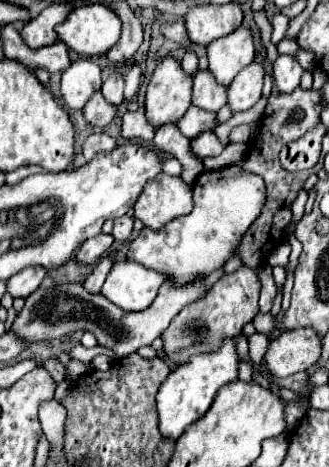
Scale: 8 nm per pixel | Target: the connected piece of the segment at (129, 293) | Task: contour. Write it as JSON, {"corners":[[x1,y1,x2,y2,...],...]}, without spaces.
{"corners":[[116,261,106,277,102,295,124,311,144,311,156,299,164,275,134,261]]}

